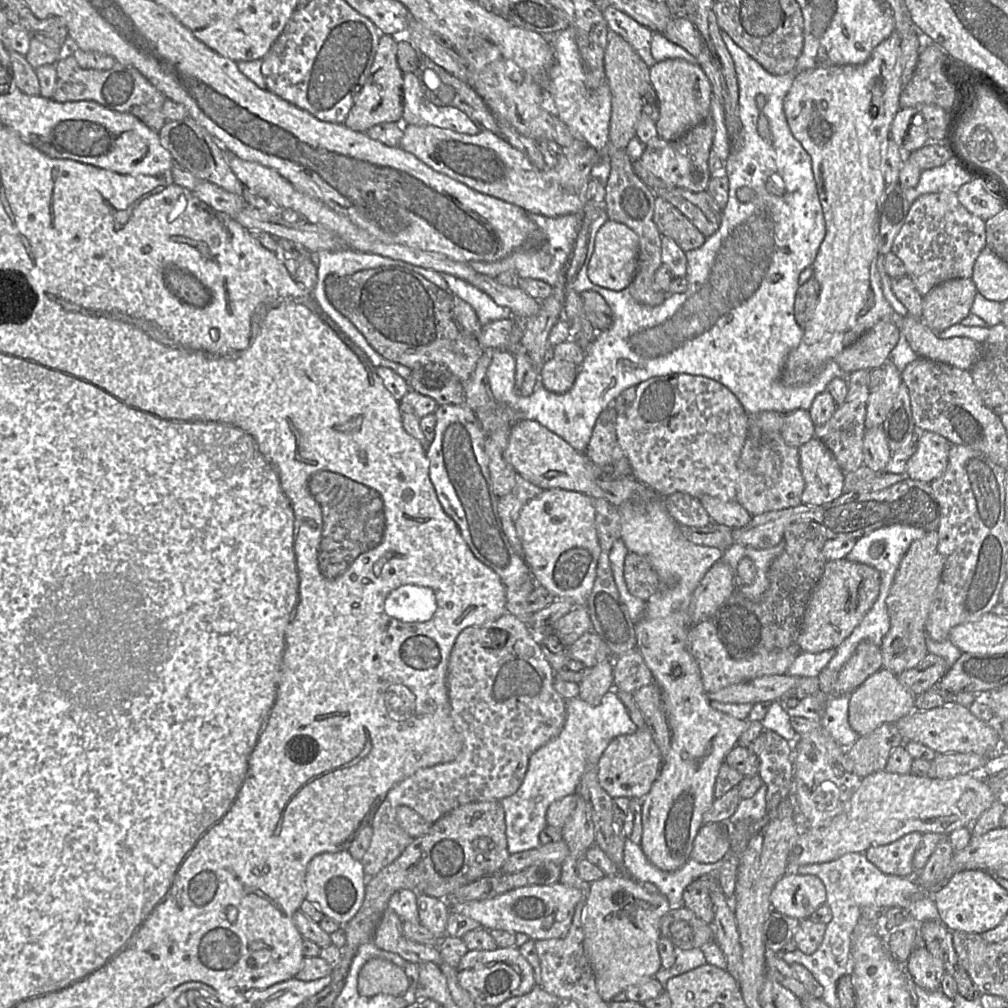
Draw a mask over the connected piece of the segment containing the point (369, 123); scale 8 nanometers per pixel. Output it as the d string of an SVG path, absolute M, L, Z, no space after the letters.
M382 35L364 87L357 96L343 124L357 132L366 132L374 125L384 122L401 122L403 114L403 76L397 63L397 40Z

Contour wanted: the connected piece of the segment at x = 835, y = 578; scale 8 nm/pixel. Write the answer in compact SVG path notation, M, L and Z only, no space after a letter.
M845 558L827 561L805 608L797 638L800 651L815 654L836 649L862 621L877 600L879 591L880 574L873 567Z

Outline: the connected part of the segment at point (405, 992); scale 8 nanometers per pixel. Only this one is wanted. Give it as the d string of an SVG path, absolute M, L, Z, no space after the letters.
M372 958L359 972L358 992L366 997L377 994L409 996L410 984L403 968L382 958Z

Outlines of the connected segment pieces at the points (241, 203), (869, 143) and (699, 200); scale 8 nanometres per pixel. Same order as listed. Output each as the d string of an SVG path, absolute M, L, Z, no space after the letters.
M199 182L192 194L215 211L224 212L233 219L248 206L248 194L247 197L238 196L209 182Z
M894 30L873 49L870 57L862 64L805 70L795 77L783 101L783 110L790 131L811 158L826 229L825 237L811 266L812 276L820 285L819 297L813 314L803 329L800 344L786 359L782 381L788 386L809 383L827 362L852 345L880 320L893 322L919 357L969 371L983 356L982 343L967 337L940 339L922 319L897 314L883 295L876 266L879 256L879 201L886 187L882 172L883 152L890 139L892 121L900 109L899 97L902 91L900 43L901 36Z
M639 160L632 161L632 166L635 174L656 197L661 197L675 206L706 238L718 230L722 210L707 190L693 192L670 186L647 171Z

